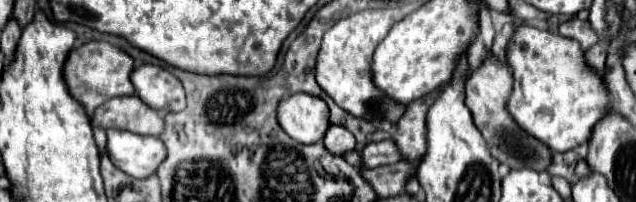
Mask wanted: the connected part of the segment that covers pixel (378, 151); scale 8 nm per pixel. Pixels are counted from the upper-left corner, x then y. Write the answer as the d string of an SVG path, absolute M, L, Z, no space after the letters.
M389 139L389 141L379 141L379 143L369 143L365 149L363 149L363 161L365 161L365 167L367 169L373 169L373 167L379 167L379 165L393 165L397 161L401 161L401 151L397 149L395 141Z

